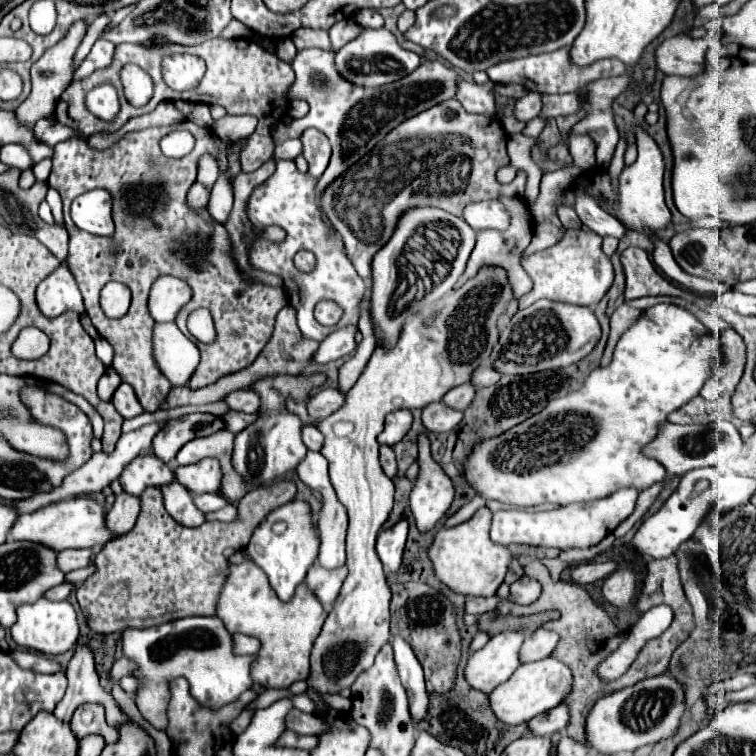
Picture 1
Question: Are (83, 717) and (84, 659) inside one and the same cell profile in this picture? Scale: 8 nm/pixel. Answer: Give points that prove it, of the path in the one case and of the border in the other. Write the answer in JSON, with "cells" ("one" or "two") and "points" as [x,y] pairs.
{"cells":"two","points":[[71,722],[71,718],[74,714],[74,711],[80,705],[86,703],[101,703],[105,707],[105,716],[107,722],[113,728],[116,728]]}

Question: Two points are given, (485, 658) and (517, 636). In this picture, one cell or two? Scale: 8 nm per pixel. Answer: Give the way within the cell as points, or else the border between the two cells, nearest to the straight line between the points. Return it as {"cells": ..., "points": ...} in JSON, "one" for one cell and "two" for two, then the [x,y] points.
{"cells":"one","points":[[501,656]]}

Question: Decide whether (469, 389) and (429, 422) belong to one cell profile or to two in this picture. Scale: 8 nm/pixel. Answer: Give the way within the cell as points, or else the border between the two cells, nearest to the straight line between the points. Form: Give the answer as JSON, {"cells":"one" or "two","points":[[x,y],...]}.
{"cells":"two","points":[[442,400],[443,404],[449,405],[453,410],[457,409],[458,411],[464,412]]}

